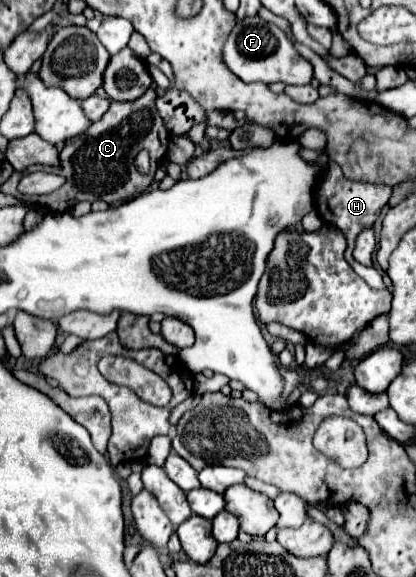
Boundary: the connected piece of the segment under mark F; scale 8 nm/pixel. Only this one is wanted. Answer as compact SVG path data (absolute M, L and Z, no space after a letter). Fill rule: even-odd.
M259 16L245 18L235 24L223 48L223 58L233 74L245 82L283 82L283 84L309 84L313 80L313 66L293 48L287 34Z

